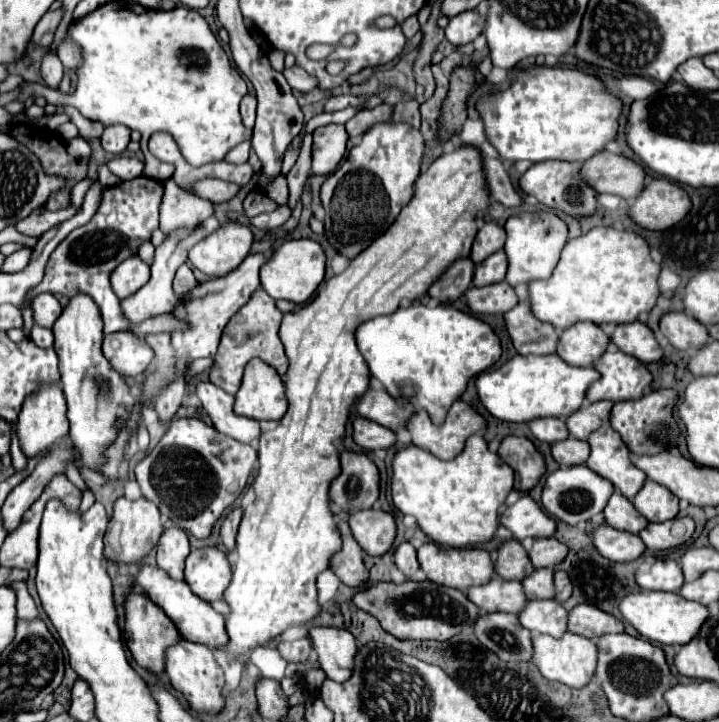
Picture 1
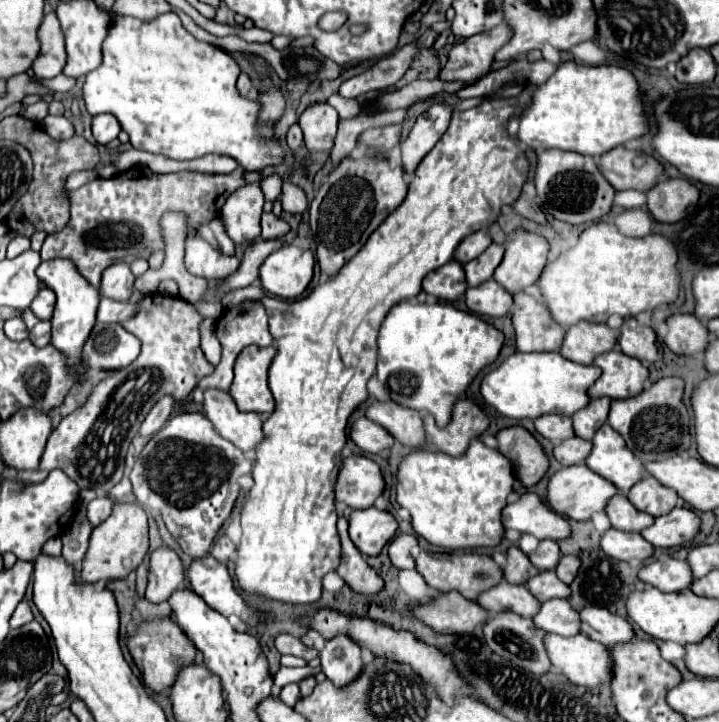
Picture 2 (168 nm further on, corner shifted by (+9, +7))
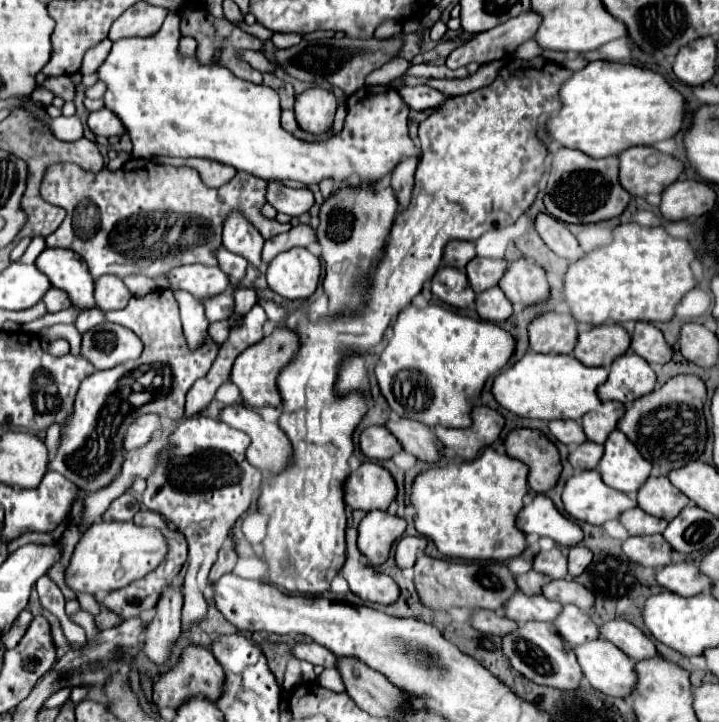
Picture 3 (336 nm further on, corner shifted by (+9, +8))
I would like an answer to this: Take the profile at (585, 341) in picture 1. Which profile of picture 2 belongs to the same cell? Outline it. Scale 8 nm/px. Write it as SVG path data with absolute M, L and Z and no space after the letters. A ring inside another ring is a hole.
M578 322L568 328L560 354L578 364L592 364L596 356L610 352L618 342L620 330L612 330L606 324Z

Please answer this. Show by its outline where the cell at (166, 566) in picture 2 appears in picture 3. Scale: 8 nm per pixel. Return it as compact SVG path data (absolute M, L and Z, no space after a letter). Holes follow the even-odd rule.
M176 583L166 585L154 607L154 617L146 627L144 653L154 663L164 663L168 659L170 647L182 631L182 619L180 619L182 605L184 605L182 587Z

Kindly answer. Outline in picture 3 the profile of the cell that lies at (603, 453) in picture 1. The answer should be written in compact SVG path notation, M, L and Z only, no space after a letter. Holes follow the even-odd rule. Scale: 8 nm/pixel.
M614 429L606 443L604 443L604 455L598 463L598 471L602 475L602 481L618 489L626 495L636 493L642 483L648 479L652 465L644 461L644 457L636 451L632 443L628 443L626 435Z

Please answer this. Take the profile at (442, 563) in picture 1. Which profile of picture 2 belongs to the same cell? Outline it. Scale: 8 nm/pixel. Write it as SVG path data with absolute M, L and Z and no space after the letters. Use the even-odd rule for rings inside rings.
M420 552L416 556L416 570L424 576L426 584L436 588L438 592L460 592L464 598L468 600L476 600L482 592L494 588L496 584L500 584L500 580L504 580L504 572L502 568L484 554L474 554L474 552L454 552L454 554L446 554L446 556L430 556L428 552Z

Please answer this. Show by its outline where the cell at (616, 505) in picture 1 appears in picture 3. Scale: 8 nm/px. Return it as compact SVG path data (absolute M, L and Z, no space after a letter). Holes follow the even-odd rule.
M632 507L620 515L620 523L626 527L628 535L654 535L662 533L668 525L666 519L658 519L654 515L648 515L640 507Z

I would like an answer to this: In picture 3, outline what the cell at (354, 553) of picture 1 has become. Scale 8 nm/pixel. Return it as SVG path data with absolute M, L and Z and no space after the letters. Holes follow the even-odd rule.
M346 529L346 563L342 567L342 575L348 581L352 593L356 593L360 599L370 603L394 603L400 595L398 585L384 573L374 571L372 567L366 567L358 559L360 551L356 547L356 529Z

